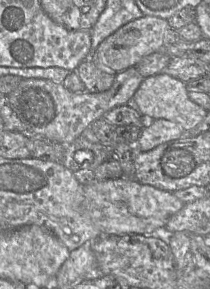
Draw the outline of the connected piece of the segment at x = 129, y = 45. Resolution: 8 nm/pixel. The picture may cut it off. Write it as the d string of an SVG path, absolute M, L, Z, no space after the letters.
M142 16L120 27L101 42L93 53L93 62L113 73L135 67L143 58L163 49L164 34L169 27L166 19L155 16Z

